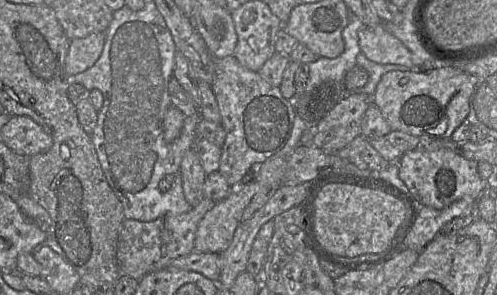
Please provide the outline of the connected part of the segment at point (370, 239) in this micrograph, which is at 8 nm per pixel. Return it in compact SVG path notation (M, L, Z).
M331 183L318 193L315 202L315 235L329 253L347 260L385 251L408 217L402 200L379 189Z

